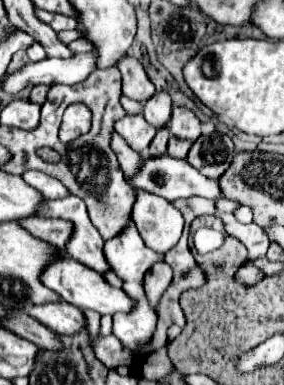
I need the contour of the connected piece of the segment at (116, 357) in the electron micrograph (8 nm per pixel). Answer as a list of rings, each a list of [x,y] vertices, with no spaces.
[[[83,310],[83,316],[85,316],[85,330],[89,332],[89,340],[91,340],[91,348],[93,348],[95,356],[107,368],[113,368],[113,366],[133,368],[135,360],[133,360],[131,350],[125,348],[113,334],[109,334],[109,336],[99,334],[99,318],[101,318],[101,314],[93,312],[93,310]]]

